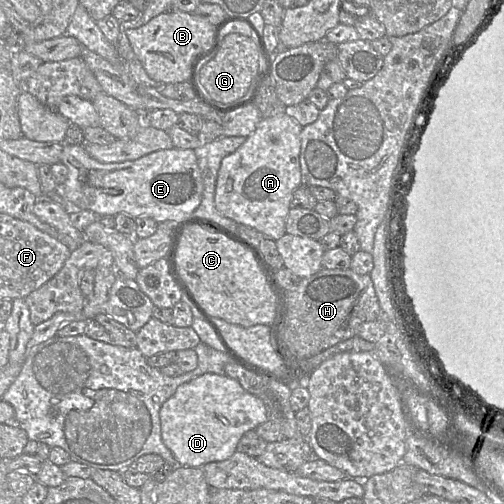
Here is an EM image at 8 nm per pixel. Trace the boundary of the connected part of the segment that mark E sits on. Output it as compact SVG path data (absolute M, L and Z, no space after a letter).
M63 145L61 163L68 169L68 177L60 186L60 195L72 206L87 209L98 216L127 214L133 218L150 217L158 223L180 221L193 216L201 203L203 179L198 160L192 149L164 149L147 154L137 160L101 163L87 153L84 145Z

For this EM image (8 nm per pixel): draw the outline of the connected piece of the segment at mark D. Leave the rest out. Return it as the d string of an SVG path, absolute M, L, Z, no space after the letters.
M213 373L181 384L162 404L159 417L162 441L178 465L199 468L230 458L244 433L268 421L260 398L247 392L237 380Z

